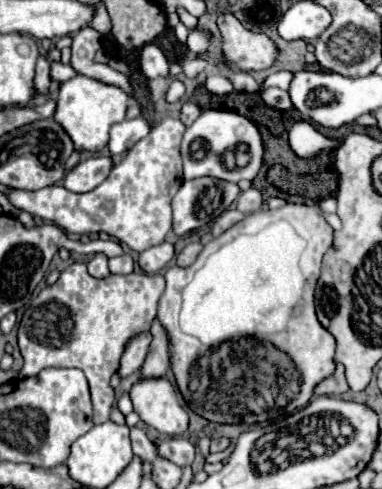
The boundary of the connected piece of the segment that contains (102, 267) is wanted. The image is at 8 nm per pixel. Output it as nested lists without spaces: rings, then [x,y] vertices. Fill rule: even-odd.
[[[94,254],[94,258],[88,262],[88,272],[95,278],[105,278],[109,276],[108,258],[104,254]]]

